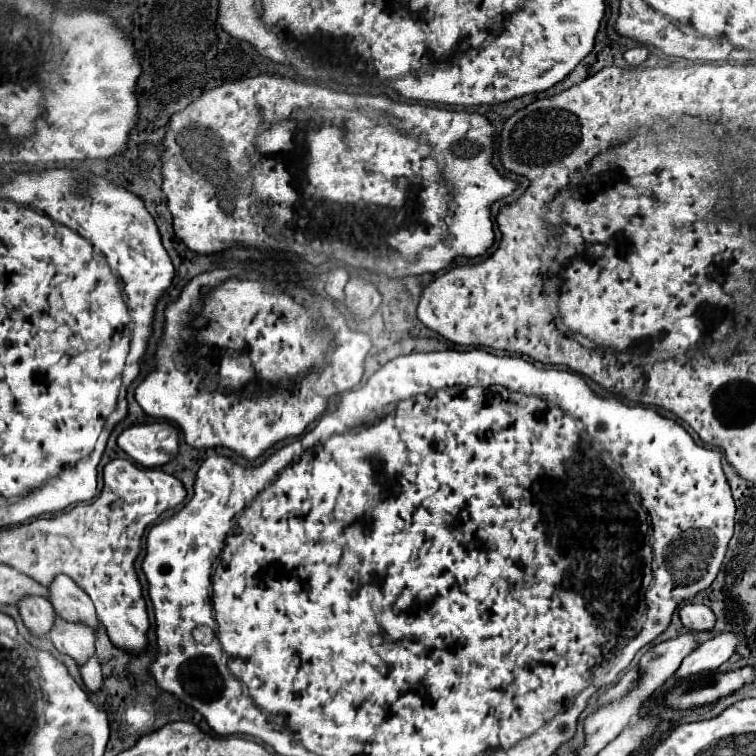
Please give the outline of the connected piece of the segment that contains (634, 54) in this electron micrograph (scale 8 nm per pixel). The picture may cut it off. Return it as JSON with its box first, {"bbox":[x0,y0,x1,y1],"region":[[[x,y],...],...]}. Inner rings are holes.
{"bbox":[624,45,648,67],"region":[[[636,45],[636,47],[632,47],[632,49],[628,49],[628,51],[624,53],[626,63],[632,65],[632,67],[642,65],[642,63],[646,61],[646,57],[648,57],[648,49],[646,49],[644,45]]]}

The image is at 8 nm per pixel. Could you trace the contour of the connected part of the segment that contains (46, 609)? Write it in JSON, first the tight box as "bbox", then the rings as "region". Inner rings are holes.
{"bbox":[18,597,56,637],"region":[[[24,597],[18,607],[20,607],[20,617],[26,629],[34,637],[46,637],[56,619],[56,611],[52,603],[44,597],[30,597],[30,599]]]}

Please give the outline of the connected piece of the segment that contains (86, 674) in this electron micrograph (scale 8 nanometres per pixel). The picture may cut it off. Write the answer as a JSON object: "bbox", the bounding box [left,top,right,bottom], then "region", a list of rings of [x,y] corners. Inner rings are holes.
{"bbox":[82,659,102,693],"region":[[[90,659],[84,667],[82,667],[82,679],[84,679],[84,685],[92,691],[92,693],[98,693],[102,689],[102,671],[100,671],[100,663],[98,659]]]}

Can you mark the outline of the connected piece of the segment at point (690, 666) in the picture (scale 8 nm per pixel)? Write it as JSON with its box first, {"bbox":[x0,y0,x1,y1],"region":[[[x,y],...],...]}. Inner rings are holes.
{"bbox":[674,633,738,679],"region":[[[720,633],[712,635],[704,645],[694,649],[674,673],[676,679],[690,679],[698,673],[716,671],[724,661],[728,661],[736,649],[738,635],[736,633]]]}

